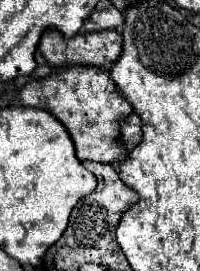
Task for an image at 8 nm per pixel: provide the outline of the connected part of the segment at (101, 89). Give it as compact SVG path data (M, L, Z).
M96 66L56 68L48 78L28 82L20 92L20 100L24 106L40 108L56 116L72 136L76 156L80 160L92 160L104 164L126 160L128 150L118 142L120 124L128 114L134 112L134 108L130 108L130 102L120 94L108 70Z

